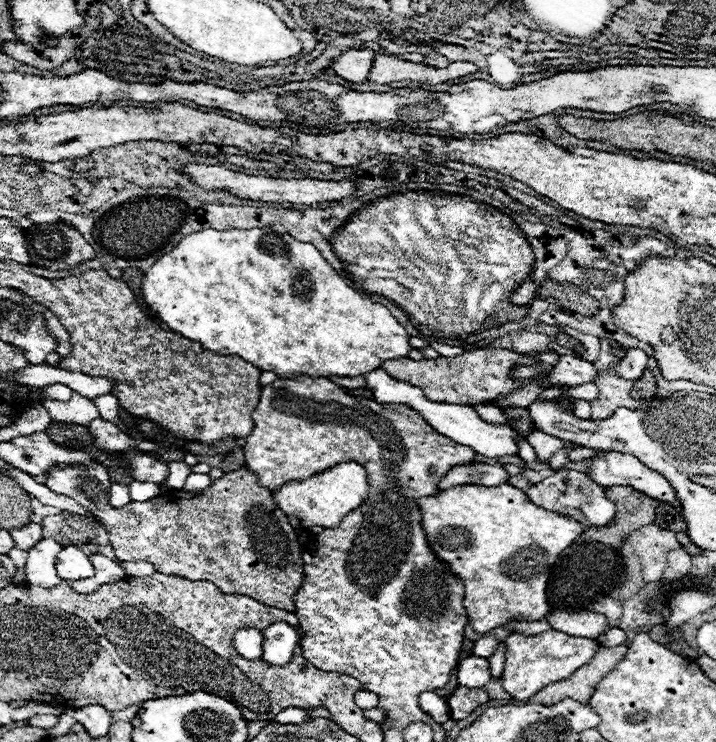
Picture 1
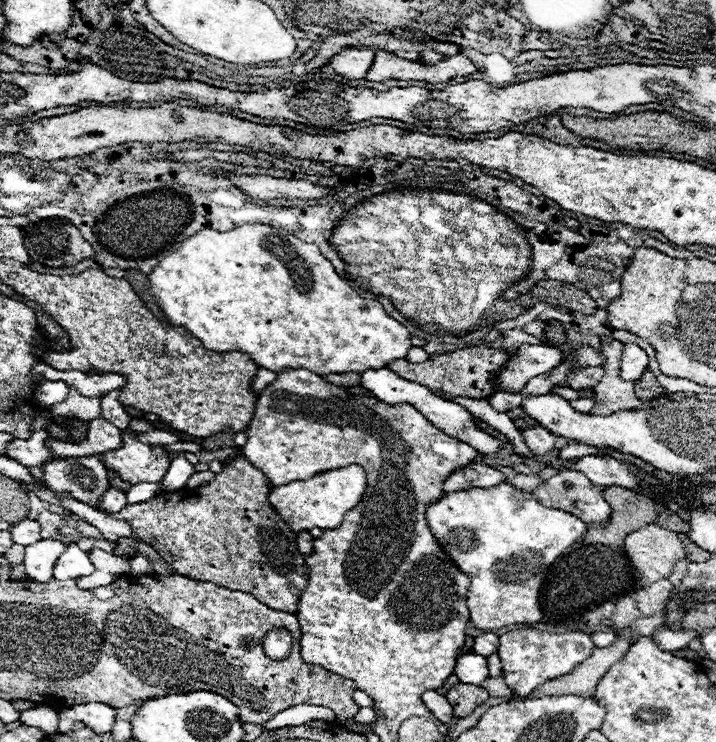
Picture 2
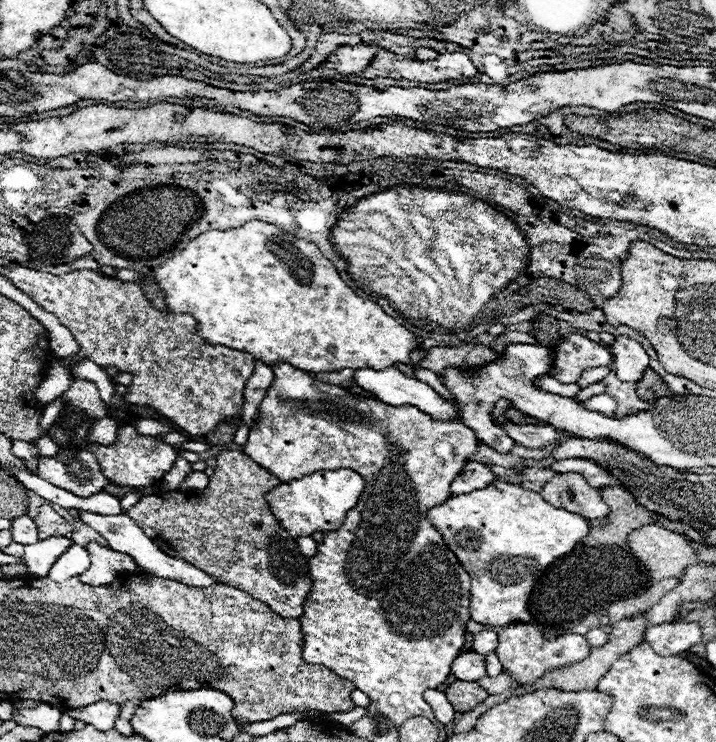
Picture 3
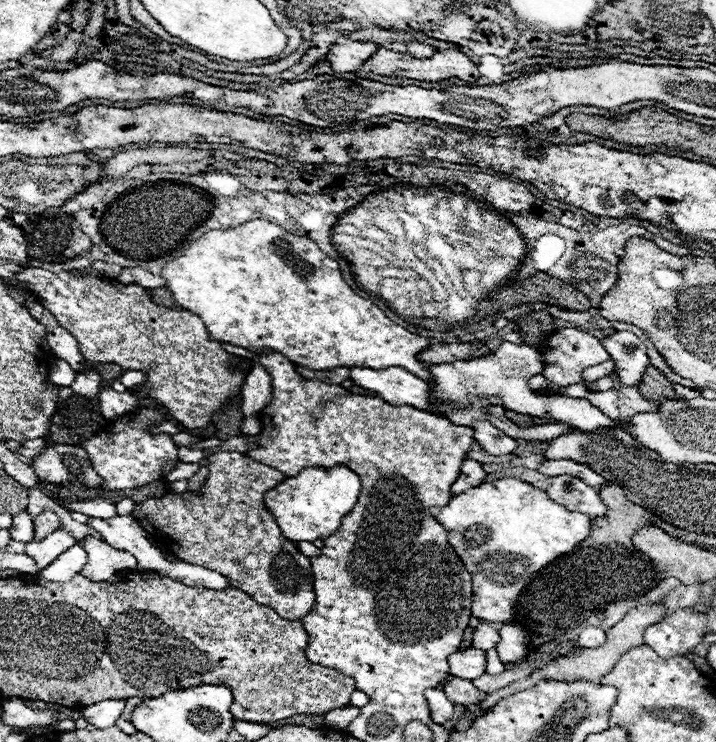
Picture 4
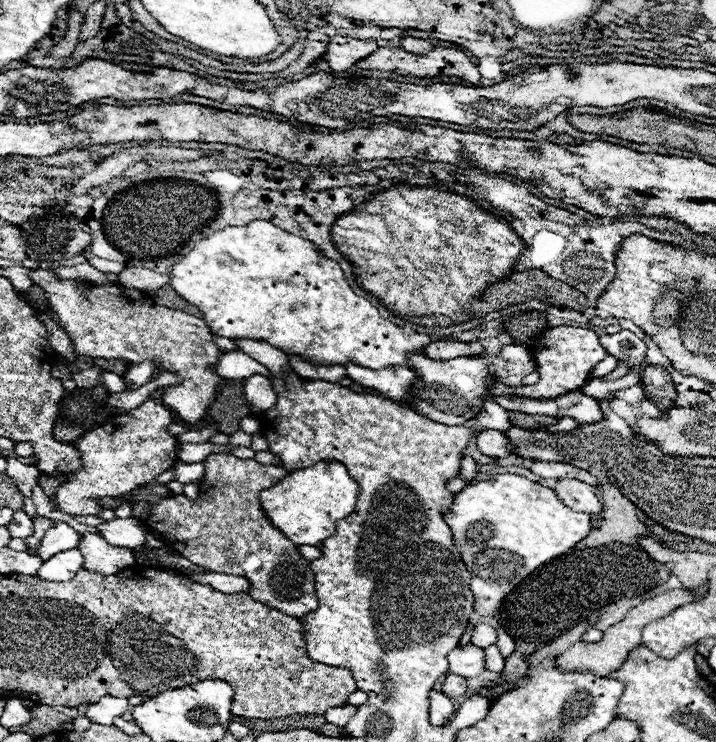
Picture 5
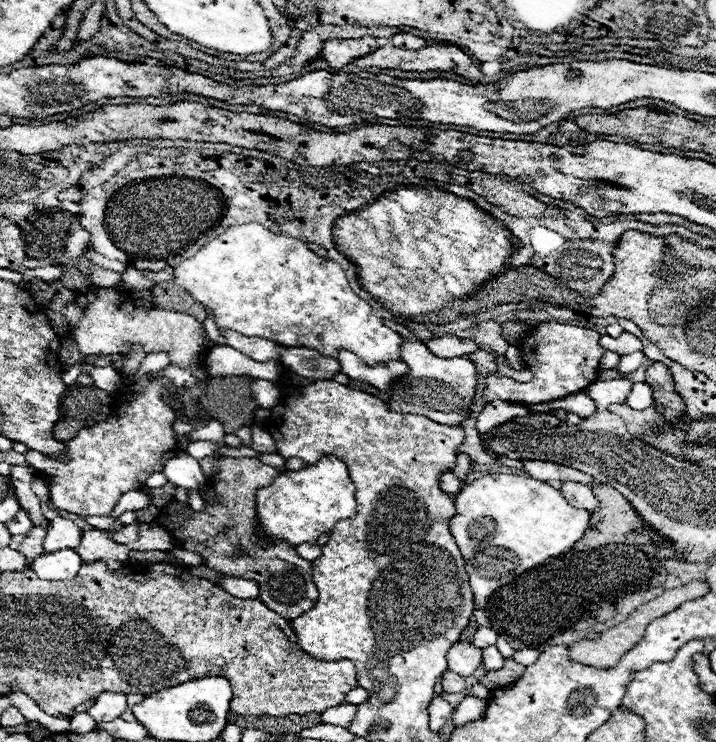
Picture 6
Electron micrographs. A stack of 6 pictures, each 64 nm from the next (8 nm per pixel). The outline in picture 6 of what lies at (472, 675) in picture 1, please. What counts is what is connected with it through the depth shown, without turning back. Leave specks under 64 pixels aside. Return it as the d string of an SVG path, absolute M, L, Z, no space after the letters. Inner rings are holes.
M454 642L446 654L448 670L460 676L470 676L476 668L482 666L482 650L470 642Z

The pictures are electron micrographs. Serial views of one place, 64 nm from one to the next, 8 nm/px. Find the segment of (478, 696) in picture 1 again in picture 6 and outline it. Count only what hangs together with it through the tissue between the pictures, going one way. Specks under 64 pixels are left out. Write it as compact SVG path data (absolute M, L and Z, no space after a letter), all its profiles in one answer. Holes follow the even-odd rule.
M446 670L446 674L442 674L440 684L442 684L444 692L454 692L454 694L458 694L458 692L464 692L464 690L466 690L464 678L458 676L458 674L454 674L454 672L448 672L448 670Z

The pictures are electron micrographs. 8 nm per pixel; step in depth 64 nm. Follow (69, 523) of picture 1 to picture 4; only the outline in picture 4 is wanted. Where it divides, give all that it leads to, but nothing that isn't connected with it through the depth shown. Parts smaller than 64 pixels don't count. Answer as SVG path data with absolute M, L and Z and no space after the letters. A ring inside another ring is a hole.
M44 510L42 514L34 516L34 540L42 540L50 530L58 530L58 526L62 526L58 516L50 510Z

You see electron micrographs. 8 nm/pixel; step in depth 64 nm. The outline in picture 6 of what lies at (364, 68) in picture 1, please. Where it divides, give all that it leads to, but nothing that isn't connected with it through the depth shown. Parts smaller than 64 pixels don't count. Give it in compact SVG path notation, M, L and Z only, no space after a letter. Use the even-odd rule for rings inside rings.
M364 36L364 38L350 38L350 40L326 40L322 56L332 68L342 68L350 64L354 58L360 58L362 54L368 54L370 50L376 50L376 38Z

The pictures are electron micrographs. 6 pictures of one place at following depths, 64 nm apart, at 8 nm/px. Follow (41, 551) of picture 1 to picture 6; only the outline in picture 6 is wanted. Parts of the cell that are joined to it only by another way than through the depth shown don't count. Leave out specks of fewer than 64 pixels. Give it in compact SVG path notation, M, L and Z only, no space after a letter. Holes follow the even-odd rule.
M56 516L50 522L48 534L44 538L44 550L50 552L50 550L58 550L62 546L76 548L80 544L80 536L82 536L82 530L72 520Z

